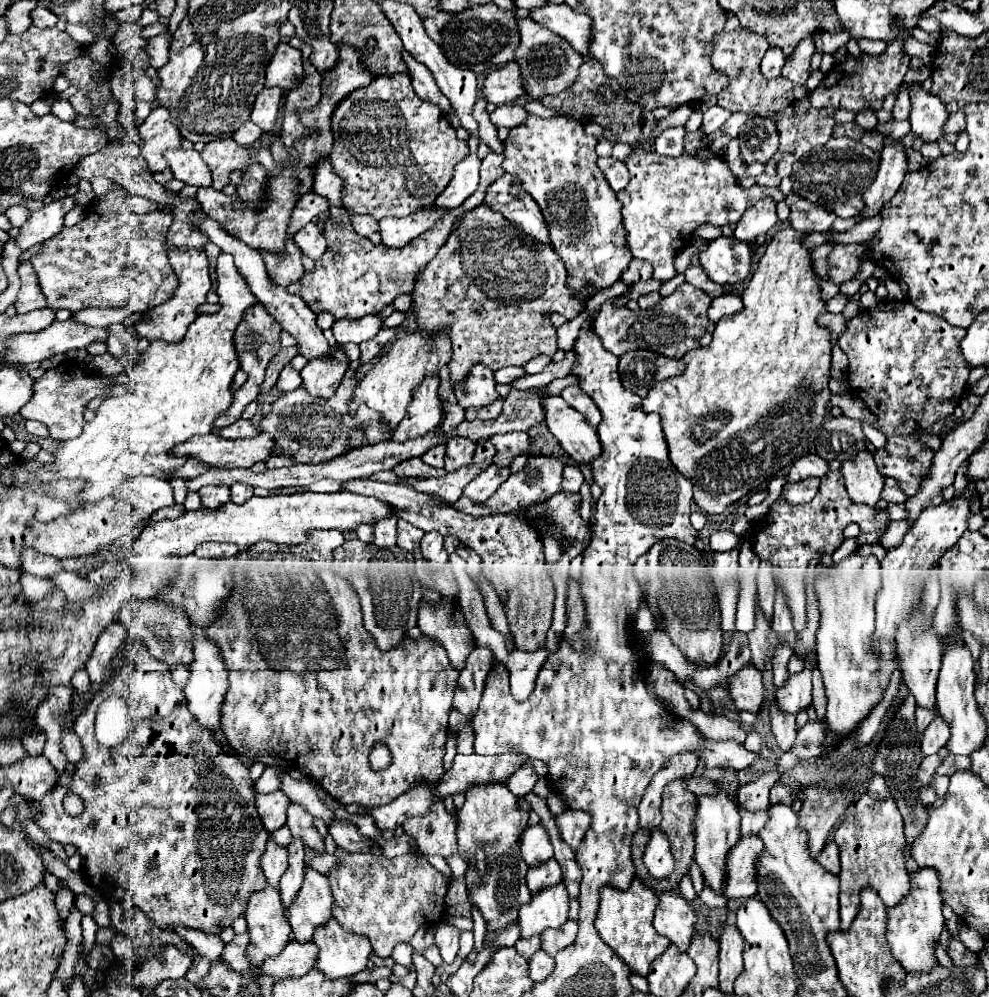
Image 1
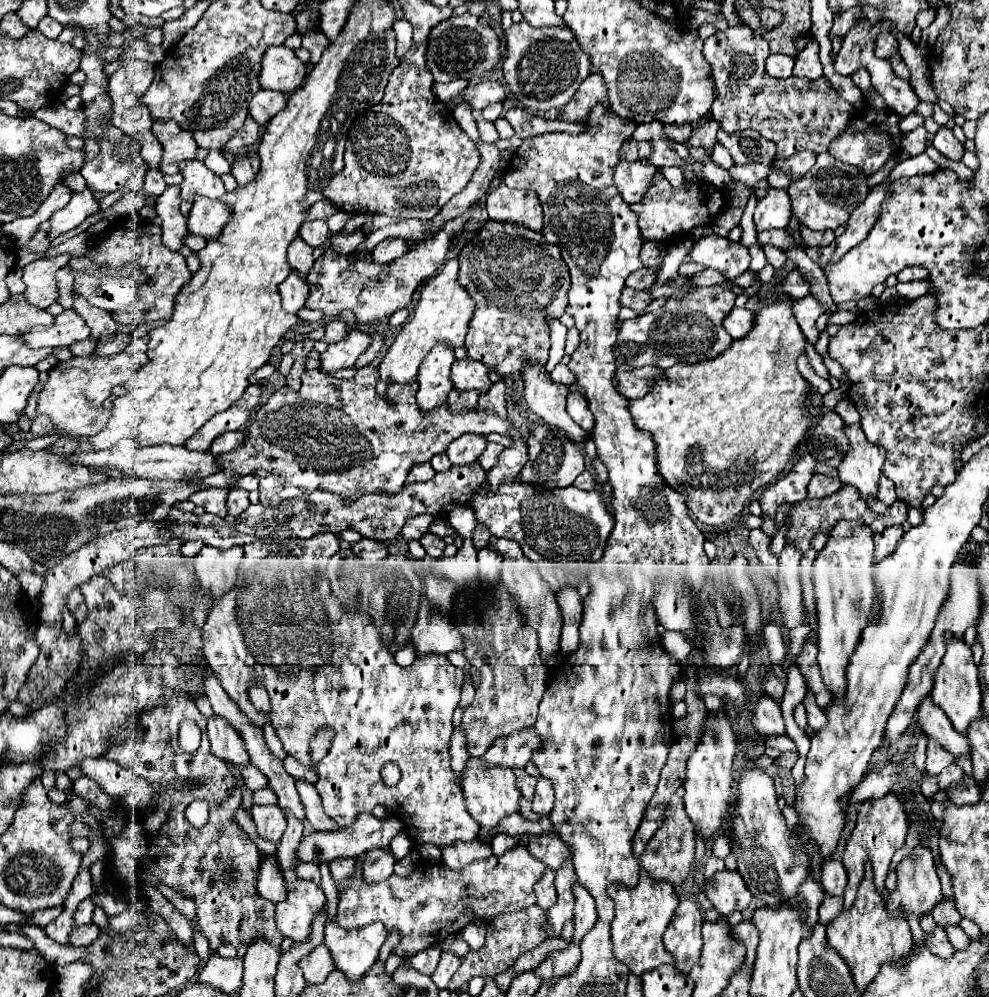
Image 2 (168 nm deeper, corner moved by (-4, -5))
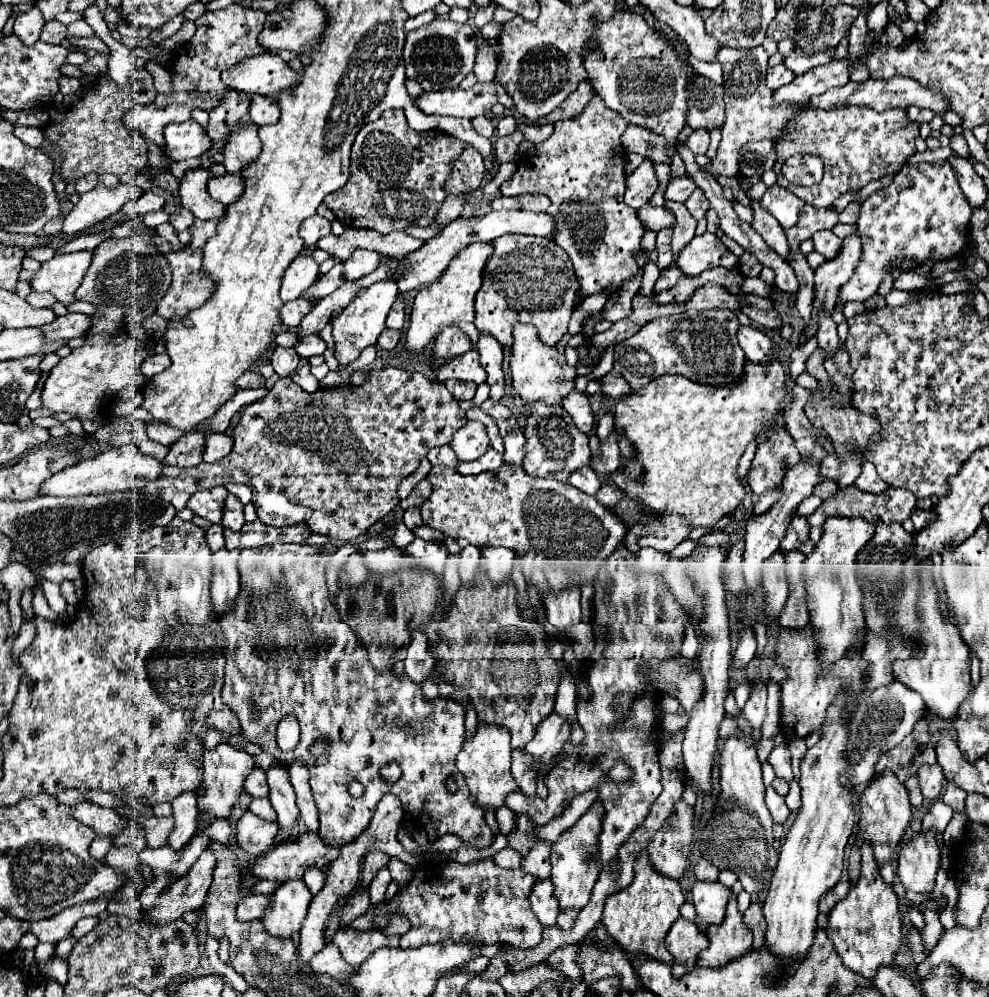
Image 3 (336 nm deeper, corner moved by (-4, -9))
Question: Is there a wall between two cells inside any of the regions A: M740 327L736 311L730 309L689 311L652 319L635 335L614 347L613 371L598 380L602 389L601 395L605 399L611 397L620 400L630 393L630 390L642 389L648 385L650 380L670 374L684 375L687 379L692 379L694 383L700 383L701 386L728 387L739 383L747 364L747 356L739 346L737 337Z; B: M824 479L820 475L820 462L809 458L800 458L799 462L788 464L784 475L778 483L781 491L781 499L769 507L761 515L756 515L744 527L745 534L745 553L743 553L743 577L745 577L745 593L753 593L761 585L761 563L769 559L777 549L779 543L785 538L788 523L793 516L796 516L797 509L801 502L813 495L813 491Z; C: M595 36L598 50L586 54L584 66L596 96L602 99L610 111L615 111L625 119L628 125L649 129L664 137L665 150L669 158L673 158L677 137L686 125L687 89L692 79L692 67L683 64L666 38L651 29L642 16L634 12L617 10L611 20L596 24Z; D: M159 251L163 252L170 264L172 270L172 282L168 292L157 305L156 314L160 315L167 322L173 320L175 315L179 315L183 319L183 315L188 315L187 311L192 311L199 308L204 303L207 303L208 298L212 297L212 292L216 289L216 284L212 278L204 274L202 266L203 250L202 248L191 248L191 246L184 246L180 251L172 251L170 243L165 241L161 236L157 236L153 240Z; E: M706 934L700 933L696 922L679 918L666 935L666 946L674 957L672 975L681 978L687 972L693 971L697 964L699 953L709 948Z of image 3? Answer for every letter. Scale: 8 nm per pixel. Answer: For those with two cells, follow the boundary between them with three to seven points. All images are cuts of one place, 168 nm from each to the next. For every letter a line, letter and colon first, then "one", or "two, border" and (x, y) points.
A: two, border (613, 371), (617, 371), (631, 389)
B: one
C: one
D: one
E: one

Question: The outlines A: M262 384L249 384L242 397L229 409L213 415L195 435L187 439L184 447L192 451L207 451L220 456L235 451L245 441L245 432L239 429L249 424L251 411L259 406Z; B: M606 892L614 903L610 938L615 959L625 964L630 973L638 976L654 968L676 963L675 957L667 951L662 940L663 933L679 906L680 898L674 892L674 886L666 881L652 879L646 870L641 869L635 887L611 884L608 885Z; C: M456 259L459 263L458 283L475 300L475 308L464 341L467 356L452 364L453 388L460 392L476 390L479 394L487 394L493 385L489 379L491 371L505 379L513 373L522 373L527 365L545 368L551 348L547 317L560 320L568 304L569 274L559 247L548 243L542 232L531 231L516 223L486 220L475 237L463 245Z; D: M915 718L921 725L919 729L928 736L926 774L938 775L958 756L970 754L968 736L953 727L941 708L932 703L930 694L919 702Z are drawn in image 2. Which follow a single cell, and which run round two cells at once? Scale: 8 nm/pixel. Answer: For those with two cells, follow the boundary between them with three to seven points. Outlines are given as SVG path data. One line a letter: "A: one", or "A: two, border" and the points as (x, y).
A: two, border (238, 430), (229, 430), (220, 434), (210, 444), (209, 449)
B: one
C: two, border (466, 357), (479, 360), (490, 371)
D: two, border (928, 738), (931, 737), (954, 758)

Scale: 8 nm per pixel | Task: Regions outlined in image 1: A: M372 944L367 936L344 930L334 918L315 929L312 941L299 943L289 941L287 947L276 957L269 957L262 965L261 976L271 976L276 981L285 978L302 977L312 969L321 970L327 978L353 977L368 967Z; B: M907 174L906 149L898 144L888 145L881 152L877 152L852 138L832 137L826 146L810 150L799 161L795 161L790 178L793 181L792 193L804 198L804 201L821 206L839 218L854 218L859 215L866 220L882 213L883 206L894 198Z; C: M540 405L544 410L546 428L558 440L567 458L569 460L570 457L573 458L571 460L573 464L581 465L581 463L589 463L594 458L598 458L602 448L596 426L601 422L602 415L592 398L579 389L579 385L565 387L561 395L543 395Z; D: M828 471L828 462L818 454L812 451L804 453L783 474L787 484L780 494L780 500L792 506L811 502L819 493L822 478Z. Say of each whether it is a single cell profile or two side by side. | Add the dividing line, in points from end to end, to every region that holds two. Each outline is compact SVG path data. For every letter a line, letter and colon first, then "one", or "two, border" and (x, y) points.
A: two, border (312, 940), (318, 950), (315, 968)
B: two, border (880, 152), (876, 173), (862, 193), (863, 206), (858, 214)
C: two, border (561, 395), (572, 408), (576, 409), (595, 427)
D: two, border (821, 479), (812, 476), (787, 484)

